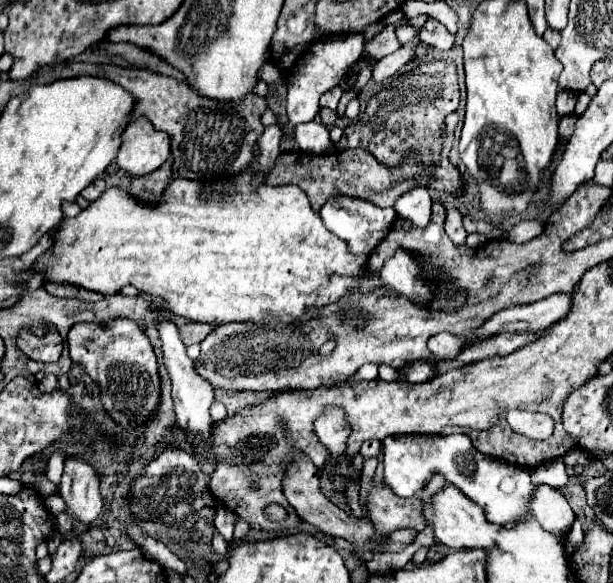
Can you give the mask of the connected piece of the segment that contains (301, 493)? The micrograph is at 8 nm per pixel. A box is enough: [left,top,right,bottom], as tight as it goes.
[283,452,377,550]

